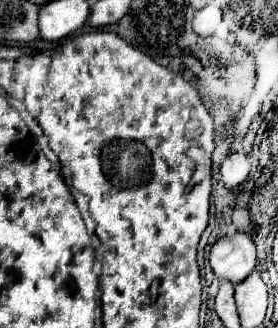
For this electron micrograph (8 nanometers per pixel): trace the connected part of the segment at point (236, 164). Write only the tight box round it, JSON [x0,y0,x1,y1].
[220,152,250,188]

